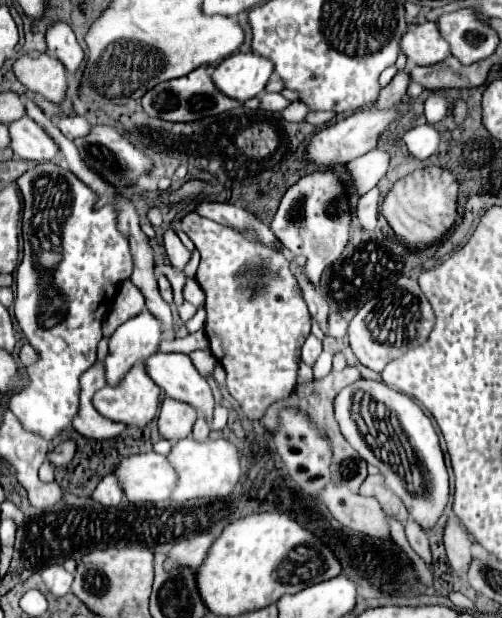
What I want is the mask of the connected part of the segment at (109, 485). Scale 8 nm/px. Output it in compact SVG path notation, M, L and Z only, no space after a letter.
M105 476L91 494L91 500L99 502L103 506L117 506L121 502L121 498L123 498L123 490L113 476Z

